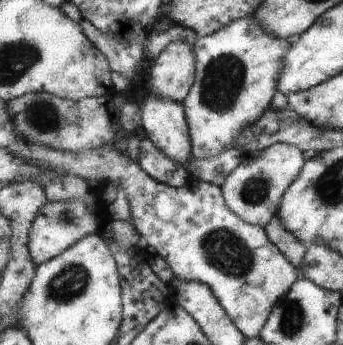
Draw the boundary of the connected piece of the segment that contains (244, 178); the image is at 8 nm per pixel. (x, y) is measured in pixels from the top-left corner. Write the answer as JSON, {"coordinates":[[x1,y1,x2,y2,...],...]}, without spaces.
{"coordinates":[[279,143,266,148,264,151,247,154,243,159,243,164,233,172,230,178,227,179,227,182,222,186,230,207,251,224,269,227,280,214,282,200,286,192,290,190,291,185,302,174,306,168,306,164,309,162,309,158,304,156,303,152,304,150,299,148,299,145]]}

